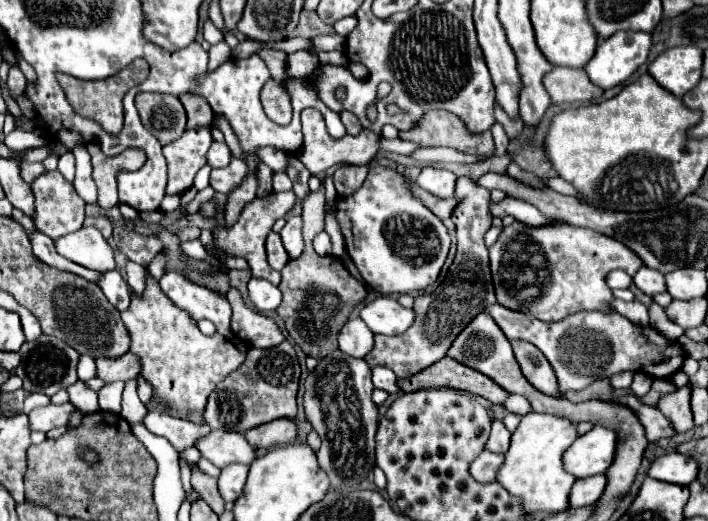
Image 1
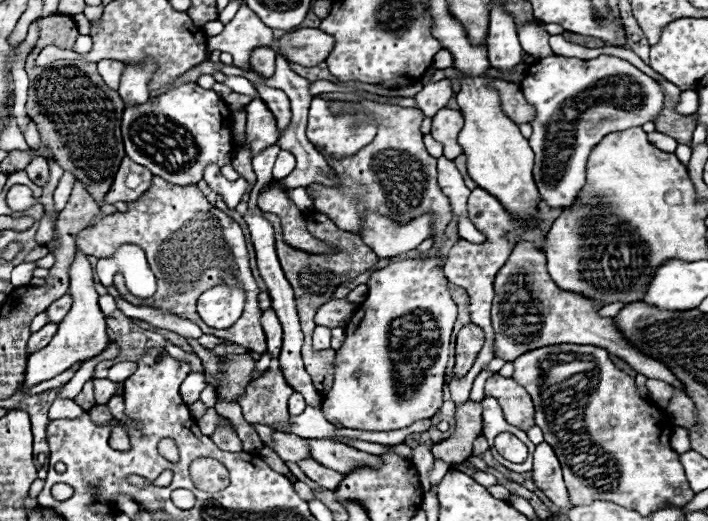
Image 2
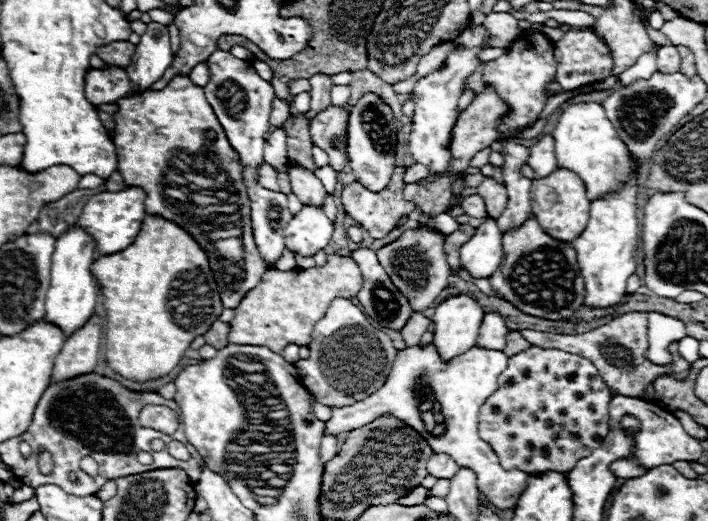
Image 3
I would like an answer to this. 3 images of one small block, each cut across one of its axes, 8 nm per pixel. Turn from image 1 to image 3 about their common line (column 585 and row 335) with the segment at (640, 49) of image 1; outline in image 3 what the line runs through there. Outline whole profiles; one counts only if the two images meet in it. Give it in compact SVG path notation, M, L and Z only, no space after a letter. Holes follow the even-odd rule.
M78 224L68 228L62 234L62 238L56 240L56 254L52 256L52 286L48 290L44 318L60 326L66 336L70 336L72 332L84 326L84 322L90 318L94 304L96 304L100 286L90 272L90 266L94 262L94 250L96 250L94 238Z

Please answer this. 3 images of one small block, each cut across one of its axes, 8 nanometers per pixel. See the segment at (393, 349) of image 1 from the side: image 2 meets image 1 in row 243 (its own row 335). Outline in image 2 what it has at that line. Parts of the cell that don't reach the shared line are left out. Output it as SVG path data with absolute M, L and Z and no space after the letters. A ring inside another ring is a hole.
M466 324L456 340L456 376L464 376L484 346L484 332L476 324Z

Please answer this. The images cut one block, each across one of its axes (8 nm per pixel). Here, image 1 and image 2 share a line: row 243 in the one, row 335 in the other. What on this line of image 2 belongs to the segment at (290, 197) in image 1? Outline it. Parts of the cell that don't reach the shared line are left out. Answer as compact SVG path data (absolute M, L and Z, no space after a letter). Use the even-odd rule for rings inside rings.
M154 176L152 186L144 192L144 196L128 204L128 212L116 212L112 216L102 218L94 226L80 230L76 236L76 244L80 250L84 250L84 254L96 258L110 258L124 244L140 246L146 252L152 272L156 274L158 290L150 298L138 298L130 294L122 276L114 276L114 286L118 288L124 300L134 306L146 304L178 314L186 320L196 322L204 334L230 340L258 354L266 352L266 336L260 326L262 310L258 308L260 290L250 270L250 256L246 250L244 234L232 218L208 204L208 200L196 186L172 186L170 182L164 182L162 178ZM220 282L238 284L246 290L246 306L242 318L224 330L206 326L196 312L198 296Z

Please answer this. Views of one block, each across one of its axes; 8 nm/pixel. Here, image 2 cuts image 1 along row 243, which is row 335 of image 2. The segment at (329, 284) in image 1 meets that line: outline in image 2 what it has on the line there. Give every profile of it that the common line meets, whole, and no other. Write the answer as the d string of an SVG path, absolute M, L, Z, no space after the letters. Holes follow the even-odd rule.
M310 212L310 214L306 214L306 222L308 222L308 230L312 234L316 234L316 238L320 238L320 240L332 244L332 246L338 246L338 252L336 254L322 254L322 256L304 254L304 252L292 250L292 246L284 244L280 236L276 236L276 250L278 250L278 260L280 260L282 268L284 268L284 274L286 274L288 282L292 284L292 288L296 292L296 306L298 306L298 314L300 314L300 322L302 322L302 332L304 332L302 356L304 356L306 370L312 376L312 382L316 390L322 394L326 394L331 390L333 384L334 368L332 364L334 362L335 351L332 348L320 352L314 350L314 346L312 346L312 332L316 328L314 314L316 314L316 310L324 302L328 302L332 298L332 294L334 294L334 290L336 290L338 284L342 284L346 280L354 280L362 272L370 270L376 264L378 256L372 252L370 246L364 244L362 236L346 232L346 230L340 230L328 218L324 218L324 214ZM317 356L321 356L321 358L317 359Z

